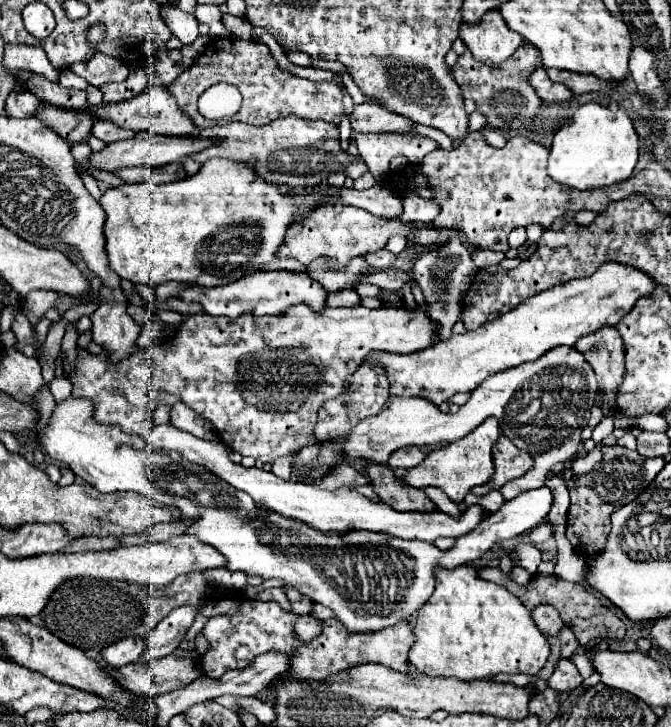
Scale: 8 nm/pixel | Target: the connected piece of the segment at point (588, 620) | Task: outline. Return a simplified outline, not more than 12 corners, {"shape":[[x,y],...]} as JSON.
{"shape":[[499,567],[477,577],[505,585],[527,609],[549,603],[583,647],[621,641],[623,621],[579,583],[535,575],[529,587]]}

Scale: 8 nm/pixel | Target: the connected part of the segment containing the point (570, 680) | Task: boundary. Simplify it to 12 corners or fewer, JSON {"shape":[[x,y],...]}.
{"shape":[[559,659],[547,685],[555,691],[573,691],[581,675],[569,659]]}

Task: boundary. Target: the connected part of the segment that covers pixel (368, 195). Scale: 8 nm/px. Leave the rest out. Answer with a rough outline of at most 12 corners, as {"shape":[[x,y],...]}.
{"shape":[[383,183],[367,191],[339,187],[343,203],[397,219],[403,203]]}

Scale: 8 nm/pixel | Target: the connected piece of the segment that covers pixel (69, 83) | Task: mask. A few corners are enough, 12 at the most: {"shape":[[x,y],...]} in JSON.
{"shape":[[71,69],[59,73],[61,87],[87,89],[87,81]]}

